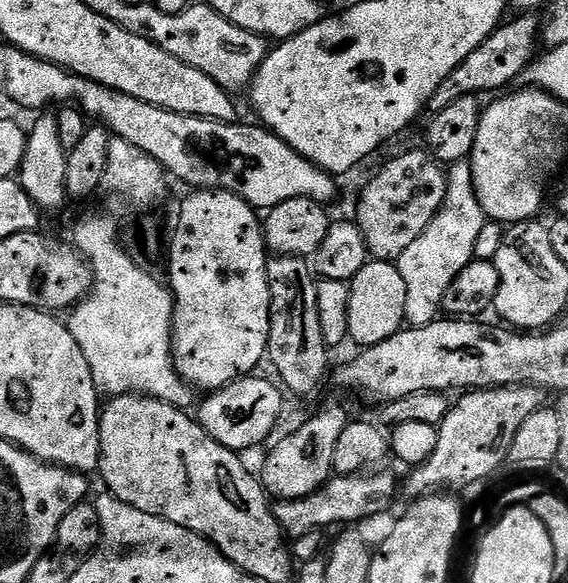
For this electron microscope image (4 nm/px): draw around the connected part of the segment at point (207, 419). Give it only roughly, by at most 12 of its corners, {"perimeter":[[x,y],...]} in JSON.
{"perimeter":[[240,377],[207,392],[198,424],[239,455],[265,446],[283,390]]}

